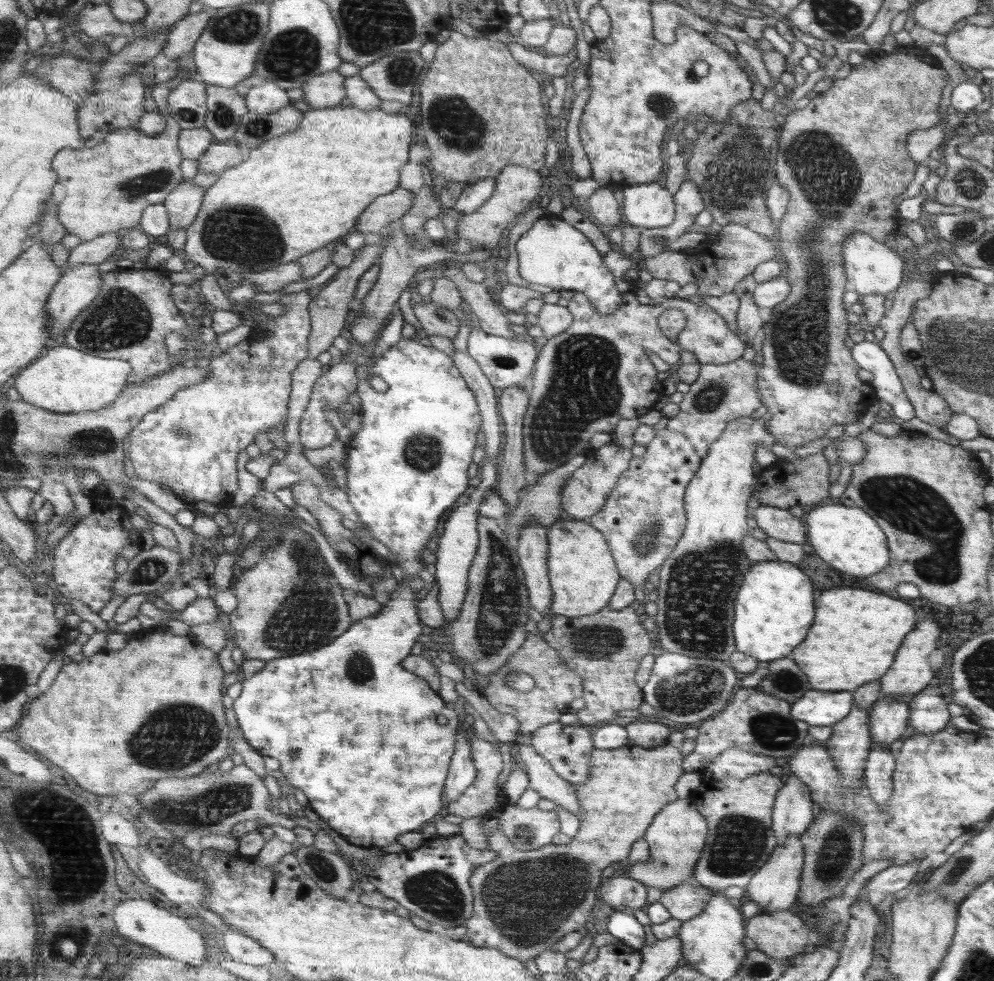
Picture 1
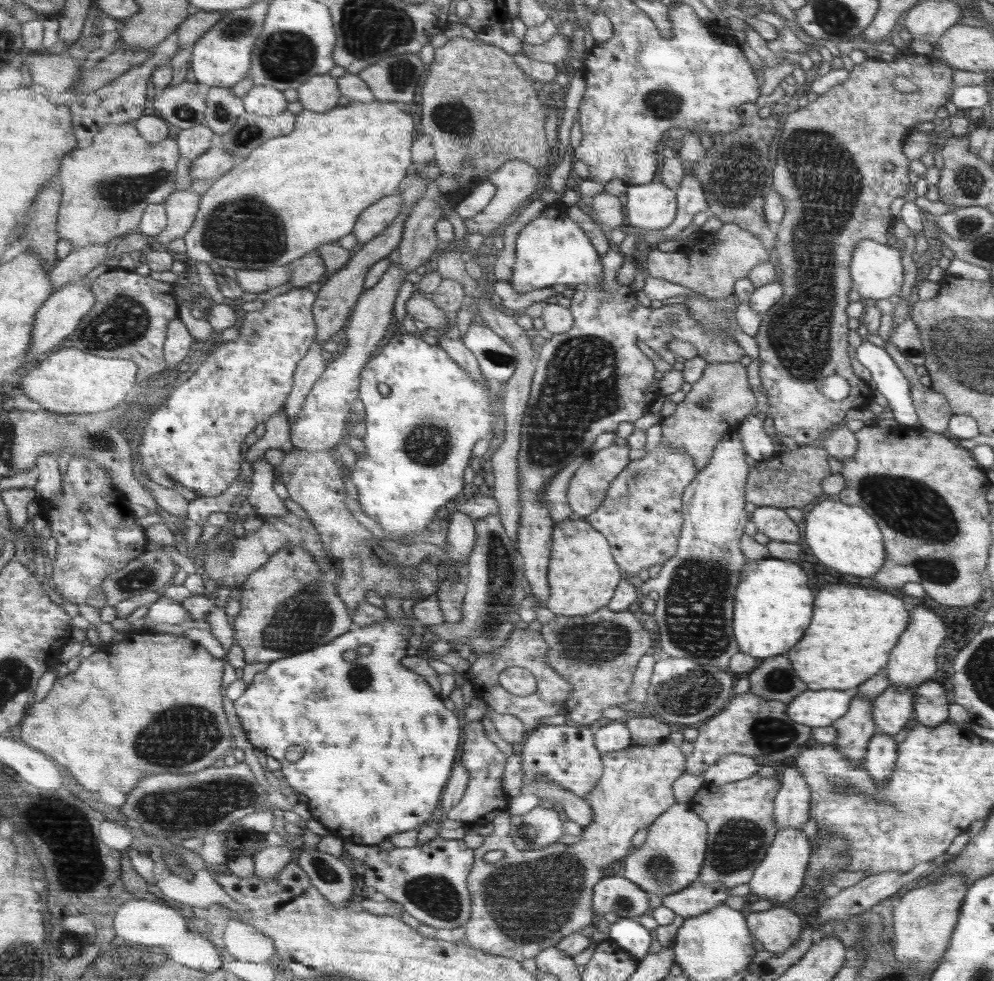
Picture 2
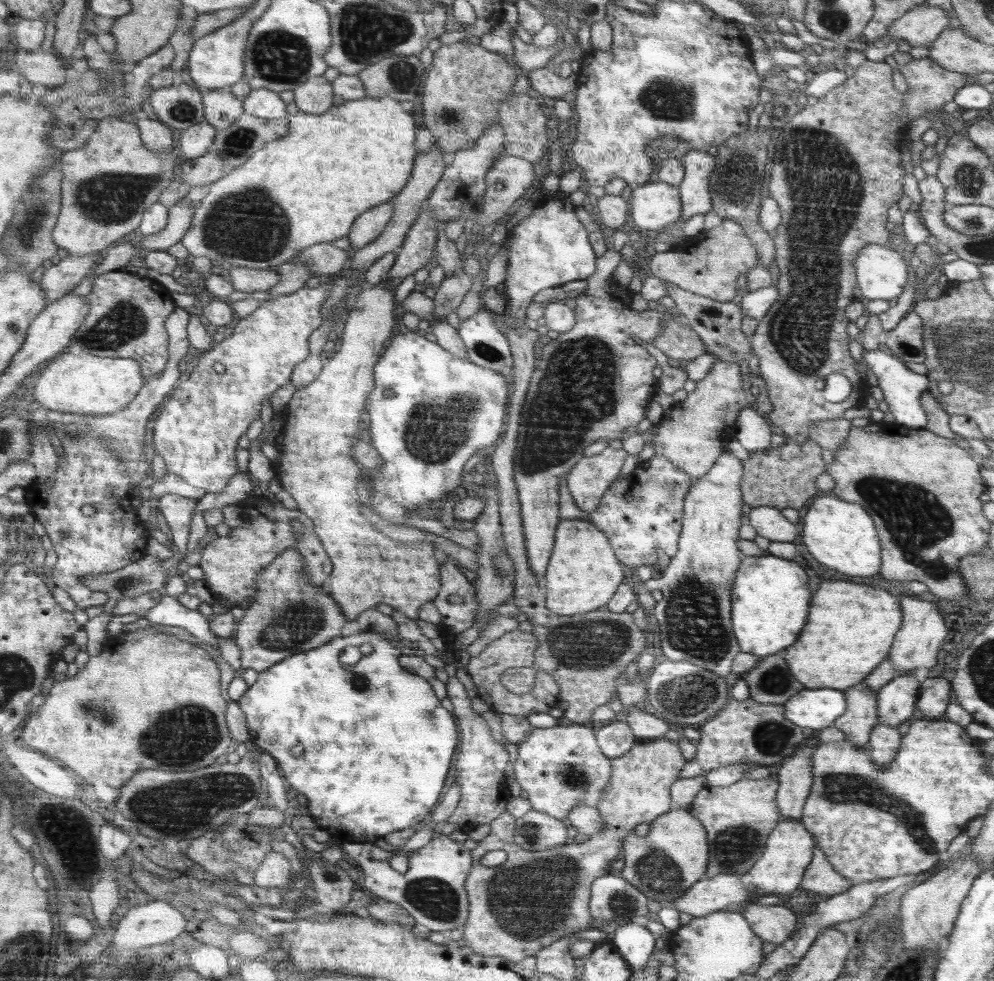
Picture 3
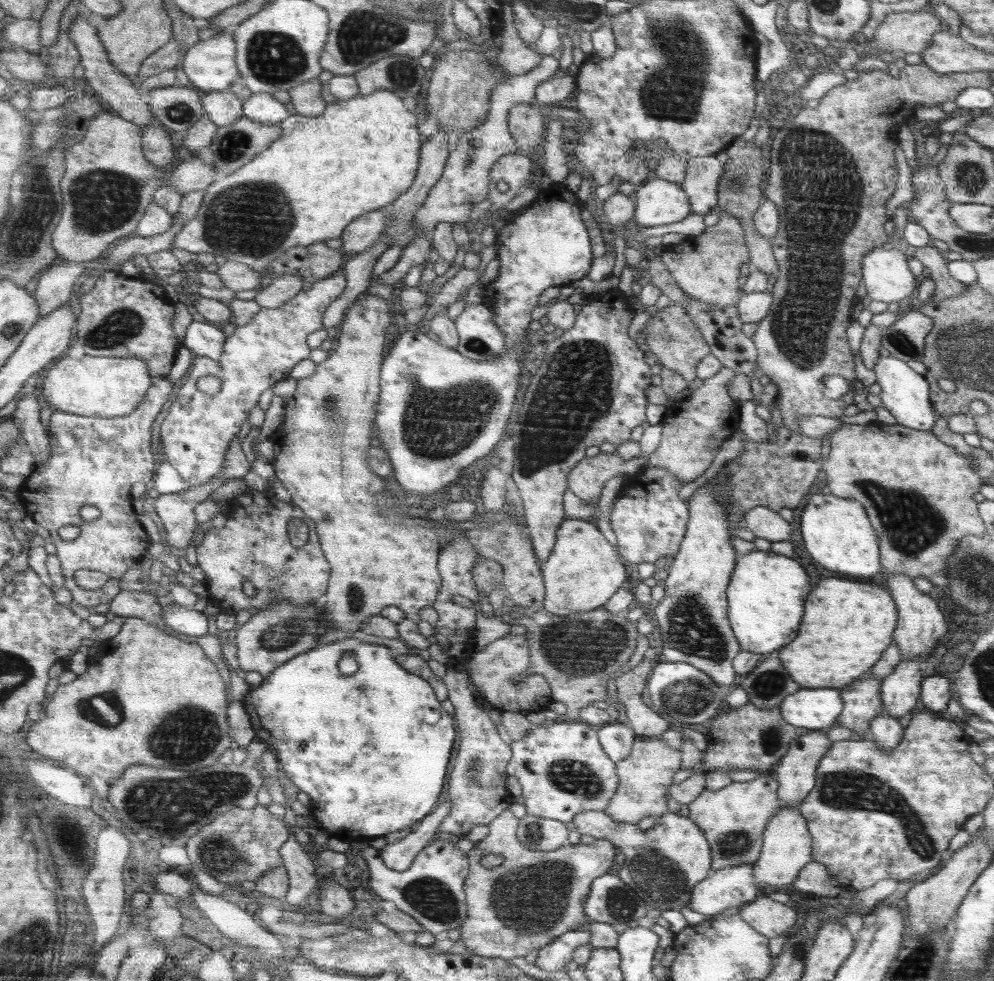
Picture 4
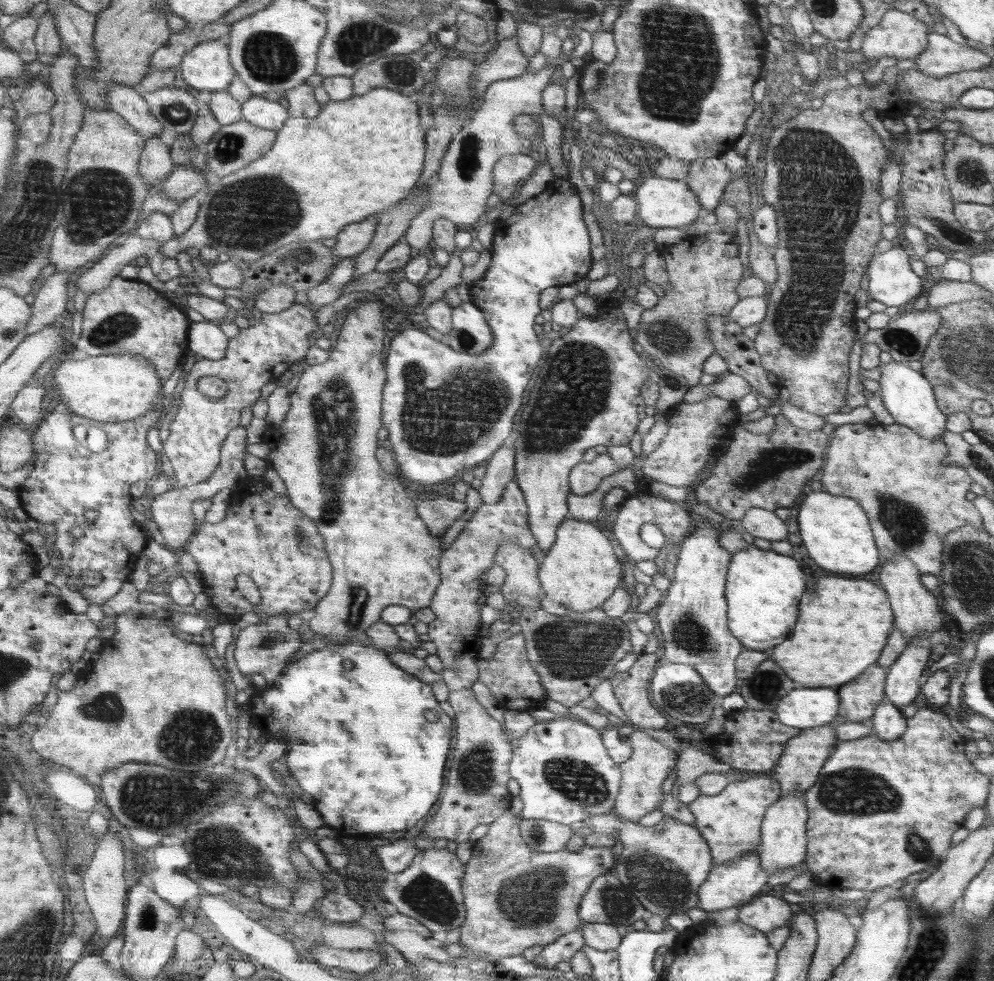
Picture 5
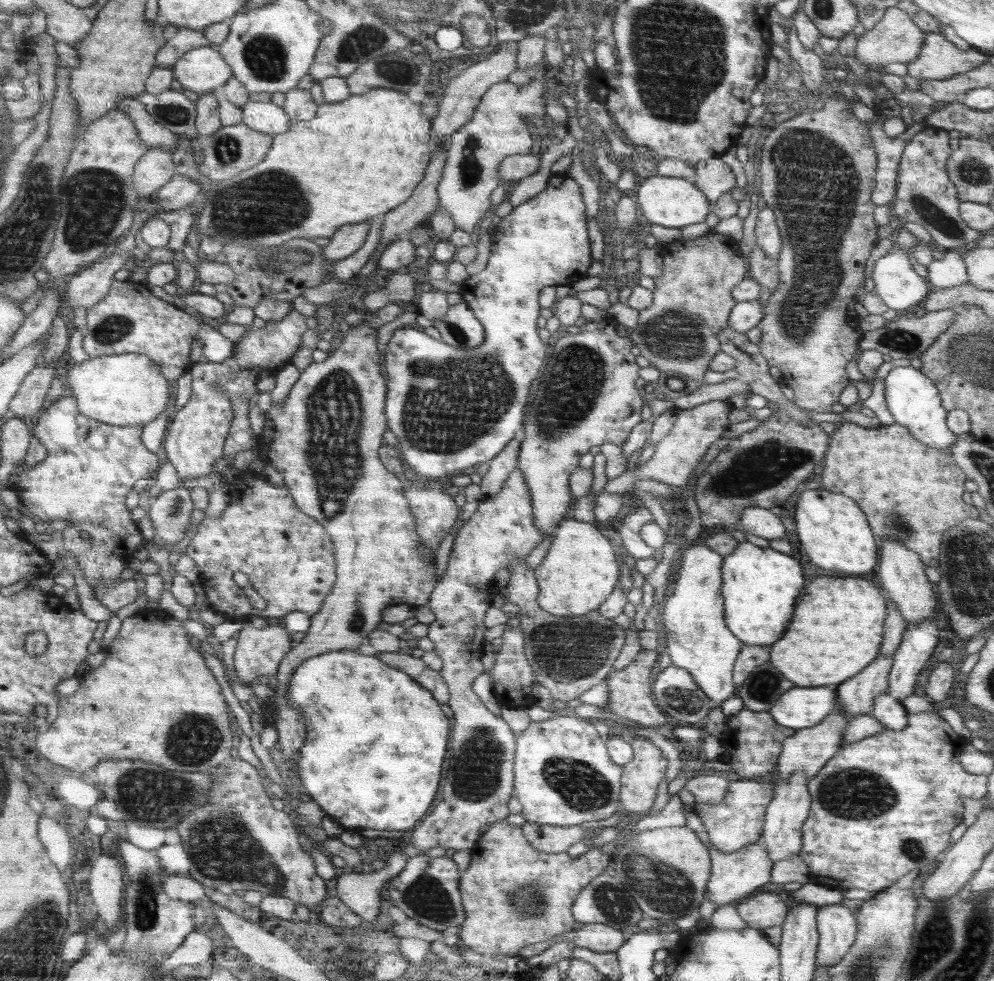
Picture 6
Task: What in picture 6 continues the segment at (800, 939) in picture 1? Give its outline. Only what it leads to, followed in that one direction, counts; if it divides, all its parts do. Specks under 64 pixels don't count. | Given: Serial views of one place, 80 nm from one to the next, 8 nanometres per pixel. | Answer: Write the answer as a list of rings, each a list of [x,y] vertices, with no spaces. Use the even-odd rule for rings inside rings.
[[[758,893],[735,904],[740,918],[753,929],[782,925],[788,918],[788,906],[777,893]]]

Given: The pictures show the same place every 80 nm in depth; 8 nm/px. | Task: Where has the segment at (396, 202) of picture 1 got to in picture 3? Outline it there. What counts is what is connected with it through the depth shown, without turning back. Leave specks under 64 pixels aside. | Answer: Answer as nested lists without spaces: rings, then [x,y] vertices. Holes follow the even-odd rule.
[[[393,199],[362,213],[347,234],[352,248],[362,248],[376,240],[386,228],[393,213]]]

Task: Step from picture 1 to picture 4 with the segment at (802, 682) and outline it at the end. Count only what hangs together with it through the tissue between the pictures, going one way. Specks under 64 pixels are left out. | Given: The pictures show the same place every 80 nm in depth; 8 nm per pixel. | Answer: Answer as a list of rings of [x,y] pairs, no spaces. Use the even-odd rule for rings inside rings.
[[[770,654],[752,673],[741,677],[739,686],[748,693],[750,704],[756,708],[776,708],[791,694],[800,688],[800,684],[792,682],[788,671],[778,658]]]

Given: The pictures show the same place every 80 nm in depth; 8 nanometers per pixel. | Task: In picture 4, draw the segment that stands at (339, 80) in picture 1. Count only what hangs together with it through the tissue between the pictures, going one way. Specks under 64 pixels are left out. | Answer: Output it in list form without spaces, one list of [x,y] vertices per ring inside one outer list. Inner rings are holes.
[[[316,78],[290,89],[289,101],[294,106],[294,110],[296,110],[295,114],[312,117],[322,114],[328,104],[320,95],[320,91],[324,85]]]

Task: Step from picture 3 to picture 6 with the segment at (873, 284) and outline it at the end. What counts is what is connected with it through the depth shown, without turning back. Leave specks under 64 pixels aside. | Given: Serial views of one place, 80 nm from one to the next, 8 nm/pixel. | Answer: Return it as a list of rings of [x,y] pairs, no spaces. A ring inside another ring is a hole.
[[[893,247],[887,255],[879,258],[874,266],[872,278],[874,289],[872,293],[880,297],[888,308],[899,312],[905,312],[910,306],[921,305],[930,293],[931,287],[926,279],[920,277],[912,267],[913,261],[910,253]]]

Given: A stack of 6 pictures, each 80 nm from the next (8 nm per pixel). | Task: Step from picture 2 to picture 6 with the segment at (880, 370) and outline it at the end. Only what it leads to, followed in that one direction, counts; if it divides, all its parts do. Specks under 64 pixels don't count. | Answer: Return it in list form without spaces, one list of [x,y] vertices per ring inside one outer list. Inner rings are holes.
[[[912,366],[894,368],[884,379],[884,398],[890,415],[895,423],[905,426],[910,434],[926,446],[944,450],[950,449],[962,435],[955,435],[947,425],[947,412],[942,408],[939,390],[920,370]]]

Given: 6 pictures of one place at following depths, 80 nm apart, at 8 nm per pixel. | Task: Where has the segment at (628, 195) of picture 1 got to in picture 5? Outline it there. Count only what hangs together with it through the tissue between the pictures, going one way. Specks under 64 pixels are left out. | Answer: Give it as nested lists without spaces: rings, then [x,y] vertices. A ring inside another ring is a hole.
[[[651,174],[642,177],[634,188],[633,197],[638,205],[637,213],[640,218],[652,227],[676,227],[686,226],[698,220],[704,213],[704,209],[685,181],[678,179],[662,178]]]

